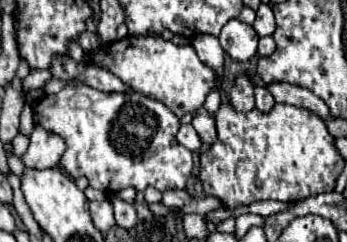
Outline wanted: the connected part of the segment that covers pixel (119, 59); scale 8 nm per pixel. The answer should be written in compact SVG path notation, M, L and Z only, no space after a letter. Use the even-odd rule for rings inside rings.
M151 32L145 36L125 36L109 46L101 46L89 52L85 62L109 70L131 90L161 100L177 118L187 112L197 112L217 82L215 72L201 64L193 46L175 46L173 42Z

